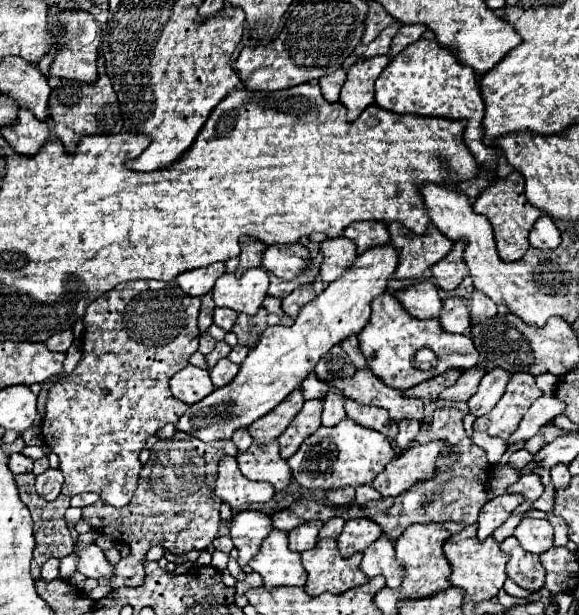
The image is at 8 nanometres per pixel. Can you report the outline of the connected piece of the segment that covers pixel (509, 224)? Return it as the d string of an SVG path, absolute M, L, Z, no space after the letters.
M512 172L502 180L492 182L474 202L474 212L484 214L492 228L494 228L494 238L496 238L496 248L502 260L512 262L518 260L526 254L528 250L528 234L532 230L532 226L536 224L536 220L542 216L542 212L538 208L534 208L526 196L524 196L524 176L520 172Z

